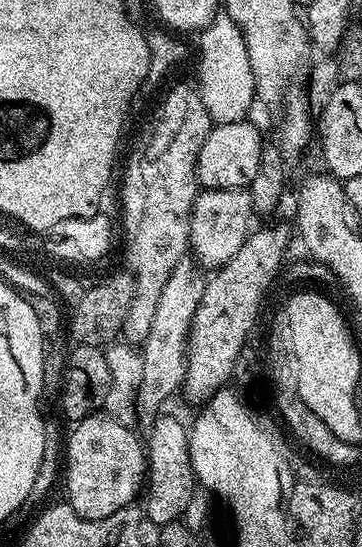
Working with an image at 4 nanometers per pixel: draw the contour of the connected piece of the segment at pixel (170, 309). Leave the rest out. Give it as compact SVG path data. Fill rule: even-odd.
M184 259L167 279L151 320L150 333L140 346L143 359L143 379L137 392L137 421L142 430L153 426L153 420L162 412L161 404L180 390L185 383L185 358L189 348L189 324L195 319L199 299L203 299L206 278L192 260Z

